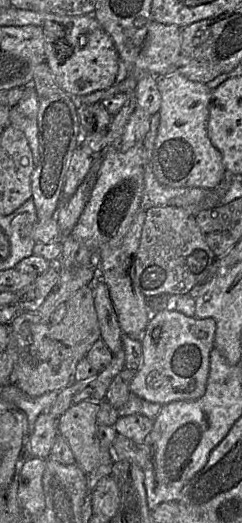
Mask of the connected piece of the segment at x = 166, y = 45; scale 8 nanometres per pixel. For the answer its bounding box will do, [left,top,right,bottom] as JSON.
[73,21,181,107]

